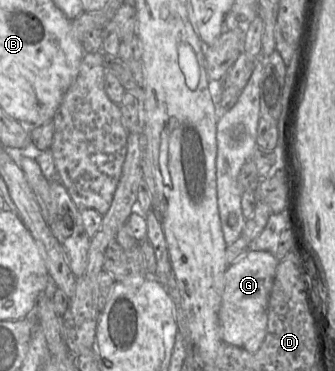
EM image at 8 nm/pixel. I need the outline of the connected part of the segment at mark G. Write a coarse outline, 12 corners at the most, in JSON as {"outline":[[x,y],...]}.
{"outline":[[250,250],[229,265],[222,341],[256,353],[279,261]]}

